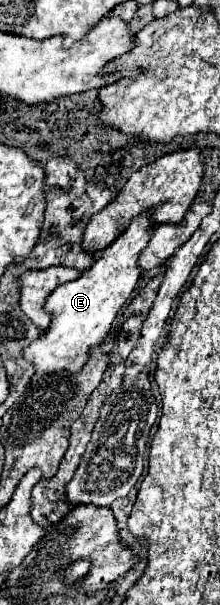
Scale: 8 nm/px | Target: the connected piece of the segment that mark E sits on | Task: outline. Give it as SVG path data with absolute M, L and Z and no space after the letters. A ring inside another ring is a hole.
M146 211L132 219L126 233L122 233L110 247L106 247L88 271L84 271L76 281L60 285L48 297L46 311L52 313L50 329L24 349L24 357L34 363L36 371L76 373L84 367L86 359L90 357L90 349L106 339L118 311L132 297L138 281L142 279L138 255L142 249L146 249L152 233L154 223L150 223L150 211Z

